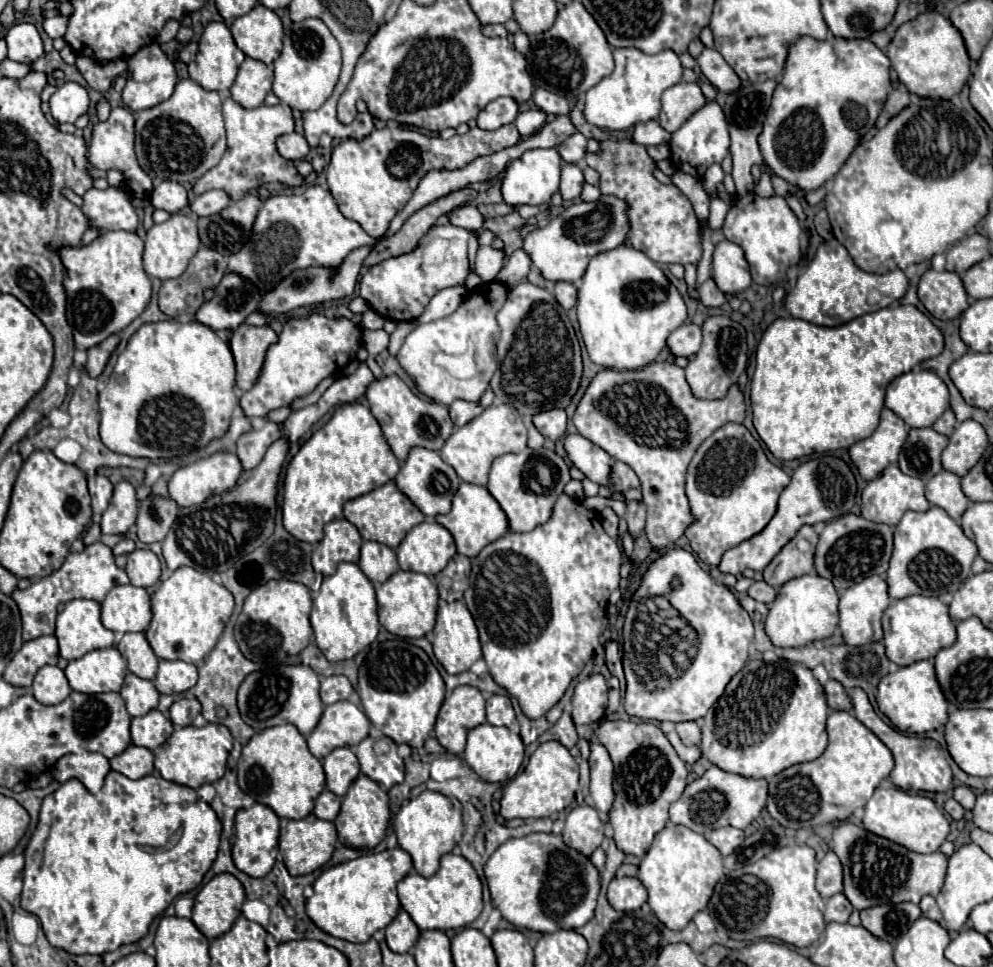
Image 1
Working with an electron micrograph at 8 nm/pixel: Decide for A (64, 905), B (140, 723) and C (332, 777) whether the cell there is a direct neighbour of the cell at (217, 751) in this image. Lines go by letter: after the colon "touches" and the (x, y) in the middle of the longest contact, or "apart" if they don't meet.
A: touches (175, 782)
B: touches (166, 739)
C: apart

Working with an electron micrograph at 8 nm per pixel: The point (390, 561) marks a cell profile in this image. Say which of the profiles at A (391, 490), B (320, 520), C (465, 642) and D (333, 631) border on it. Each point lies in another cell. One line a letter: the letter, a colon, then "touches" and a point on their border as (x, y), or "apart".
A: touches (380, 543)
B: apart
C: apart
D: touches (365, 574)

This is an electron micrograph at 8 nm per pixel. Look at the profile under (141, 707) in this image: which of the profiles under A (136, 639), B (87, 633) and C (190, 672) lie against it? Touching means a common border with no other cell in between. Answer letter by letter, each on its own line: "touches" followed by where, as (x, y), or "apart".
A: touches (140, 677)
B: apart
C: touches (155, 687)

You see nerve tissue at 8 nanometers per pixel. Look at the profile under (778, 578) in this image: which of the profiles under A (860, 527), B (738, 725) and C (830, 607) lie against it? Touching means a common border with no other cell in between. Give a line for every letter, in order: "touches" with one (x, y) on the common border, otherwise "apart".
A: touches (815, 550)
B: apart
C: touches (795, 577)

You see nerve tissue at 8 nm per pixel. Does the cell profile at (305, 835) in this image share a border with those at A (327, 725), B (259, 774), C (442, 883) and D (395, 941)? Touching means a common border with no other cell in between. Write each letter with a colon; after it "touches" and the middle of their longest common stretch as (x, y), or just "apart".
A: apart
B: touches (297, 819)
C: apart
D: apart

